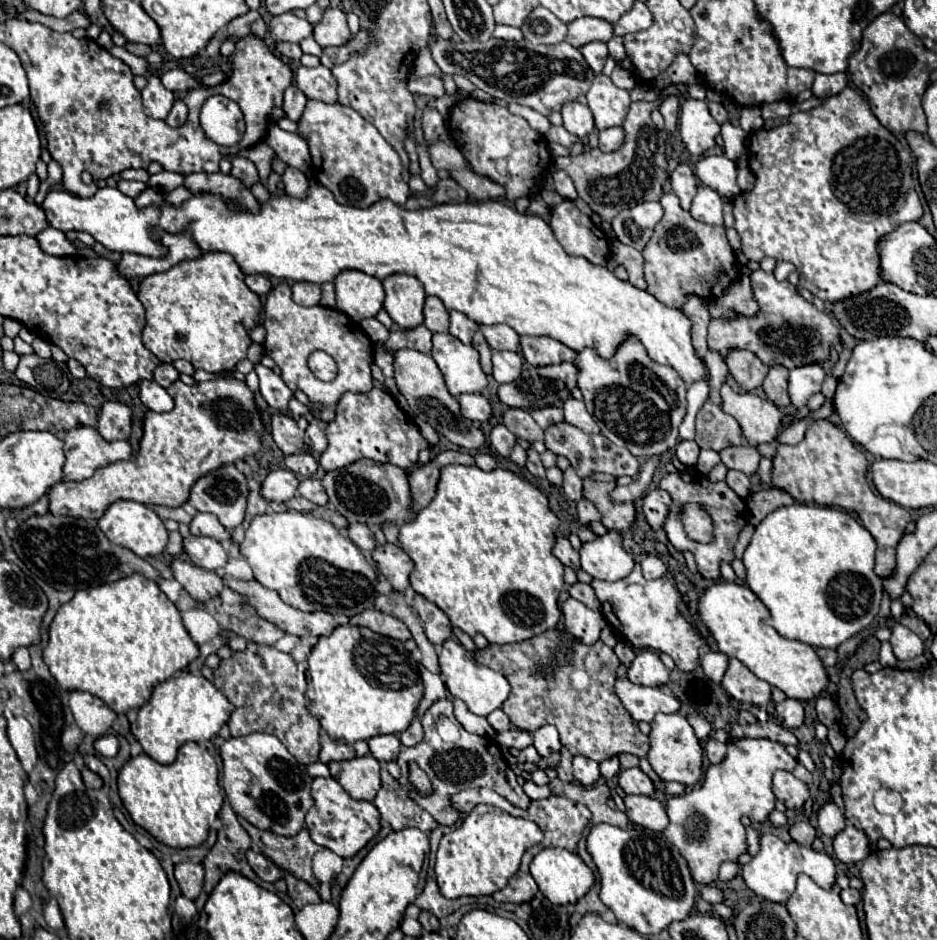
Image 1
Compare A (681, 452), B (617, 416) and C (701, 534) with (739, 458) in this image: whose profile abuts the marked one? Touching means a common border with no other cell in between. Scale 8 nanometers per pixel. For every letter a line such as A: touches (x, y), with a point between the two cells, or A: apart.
A: apart
B: apart
C: apart

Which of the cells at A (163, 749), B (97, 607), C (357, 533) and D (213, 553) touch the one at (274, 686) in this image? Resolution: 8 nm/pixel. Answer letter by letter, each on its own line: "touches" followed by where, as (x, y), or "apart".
A: touches (226, 698)
B: apart
C: apart
D: apart

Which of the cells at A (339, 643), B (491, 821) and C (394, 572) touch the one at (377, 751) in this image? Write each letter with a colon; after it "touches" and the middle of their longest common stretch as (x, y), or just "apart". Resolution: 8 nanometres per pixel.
A: touches (382, 734)
B: apart
C: apart

